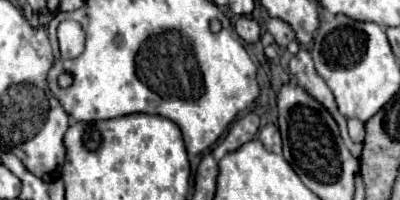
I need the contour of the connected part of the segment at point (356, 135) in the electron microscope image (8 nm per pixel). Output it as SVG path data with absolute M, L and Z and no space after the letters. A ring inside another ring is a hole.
M348 119L348 135L352 141L360 143L364 139L364 123L356 119Z

